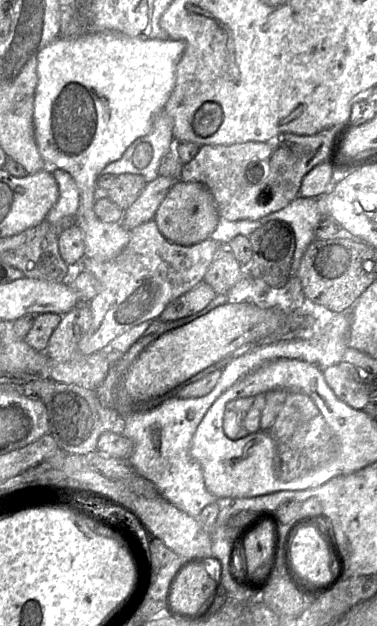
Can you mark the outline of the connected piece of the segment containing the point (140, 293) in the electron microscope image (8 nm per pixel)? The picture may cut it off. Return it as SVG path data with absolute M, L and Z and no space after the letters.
M154 220L143 223L129 231L129 242L126 248L114 259L98 262L83 258L81 268L92 273L100 283L99 294L88 303L92 314L92 324L87 335L79 341L82 355L106 350L107 346L117 337L135 326L159 318L166 306L177 297L198 285L210 266L216 251L221 244L206 239L192 246L181 246L166 240L160 233Z

